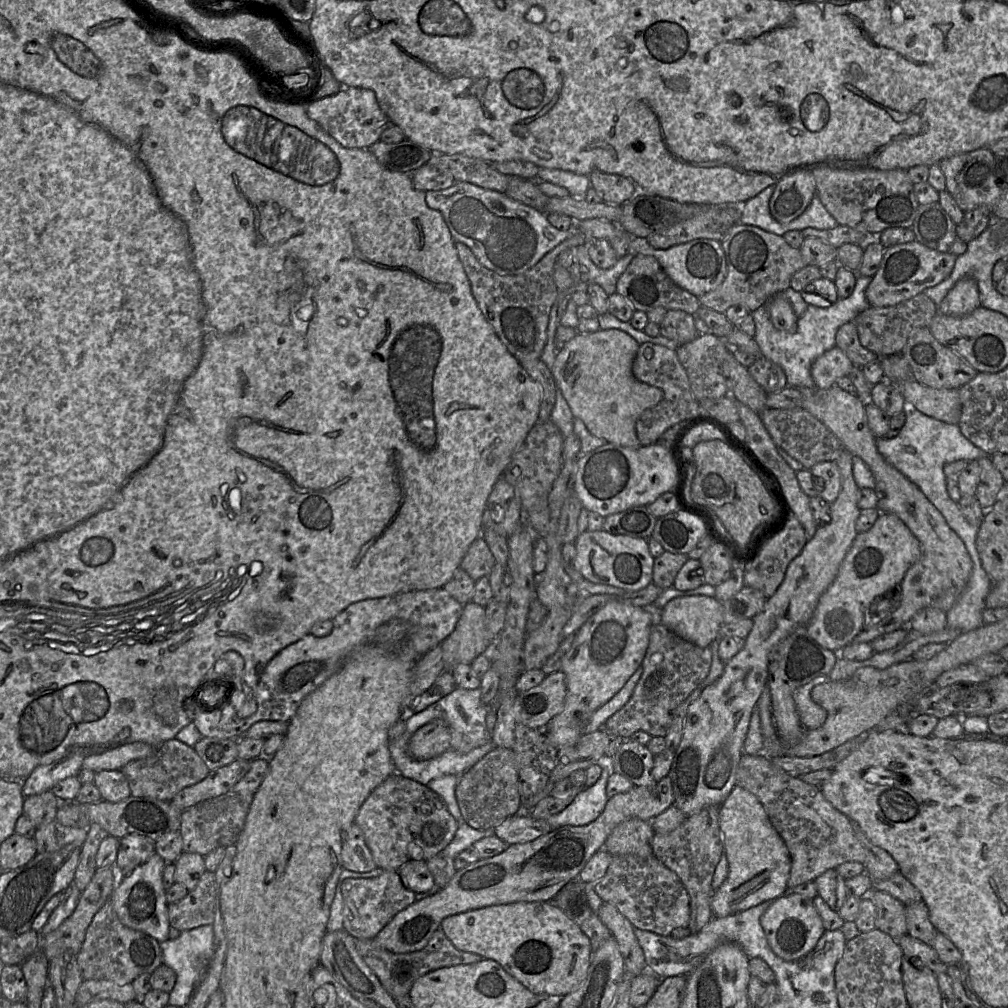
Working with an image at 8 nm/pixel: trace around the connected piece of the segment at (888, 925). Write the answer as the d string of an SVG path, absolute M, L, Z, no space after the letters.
M872 890L869 896L876 908L876 929L896 941L907 934L905 905L883 891Z

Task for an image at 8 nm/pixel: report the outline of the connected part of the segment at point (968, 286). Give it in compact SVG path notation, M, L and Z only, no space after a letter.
M972 276L961 278L948 292L937 307L937 312L960 317L980 307L979 291L976 280Z

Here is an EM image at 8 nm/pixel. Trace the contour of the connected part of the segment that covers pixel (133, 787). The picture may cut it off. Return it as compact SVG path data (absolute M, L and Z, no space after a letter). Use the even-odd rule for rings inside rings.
M175 738L162 743L151 755L128 762L120 770L127 777L131 796L162 801L171 801L179 791L200 782L210 772L193 747Z

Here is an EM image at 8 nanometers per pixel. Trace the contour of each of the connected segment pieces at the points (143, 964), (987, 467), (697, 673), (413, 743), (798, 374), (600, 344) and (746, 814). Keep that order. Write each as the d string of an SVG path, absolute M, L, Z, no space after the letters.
M109 899L87 928L77 962L84 980L110 980L124 985L143 973L152 974L163 964L163 952L156 938L122 924Z
M988 455L976 460L980 467L979 483L975 498L984 510L990 509L997 500L1005 481Z
M662 624L652 625L648 648L641 664L642 675L628 702L606 721L602 729L621 736L624 740L637 731L644 731L652 737L665 737L671 725L673 710L703 683L710 672L711 663L710 647L699 647L684 640Z
M436 719L420 727L412 735L408 750L417 760L429 760L451 749L451 739L447 723Z
M858 275L851 295L839 299L831 306L824 308L808 305L800 292L790 287L777 293L783 295L790 302L795 315L798 317L797 329L794 333L779 331L773 326L769 315L769 300L750 313L755 323L754 340L758 344L763 357L783 369L787 379L787 386L799 389L802 387L815 387L811 376L813 362L823 353L836 346L835 337L840 326L853 322L861 312L870 307L865 297L865 290L871 280L872 277L870 276Z
M600 329L591 333L578 333L568 341L556 356L550 369L557 389L567 401L573 416L580 419L588 431L607 443L624 447L638 447L636 421L648 408L658 404L664 396L661 389L637 380L632 373L632 364L640 344L629 334L619 329Z
M735 786L720 806L719 828L728 860L728 874L712 895L713 917L723 918L785 895L791 857L759 799L748 790Z

